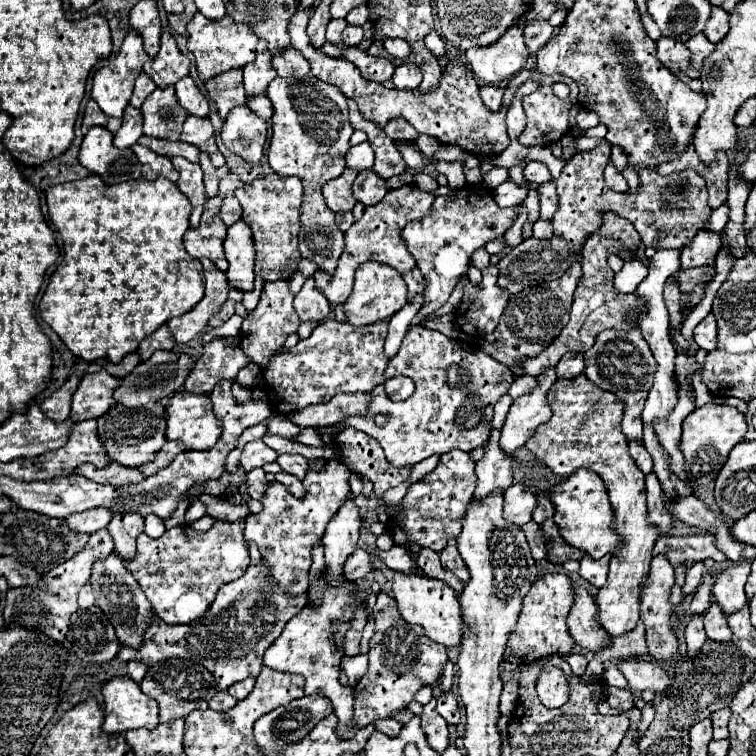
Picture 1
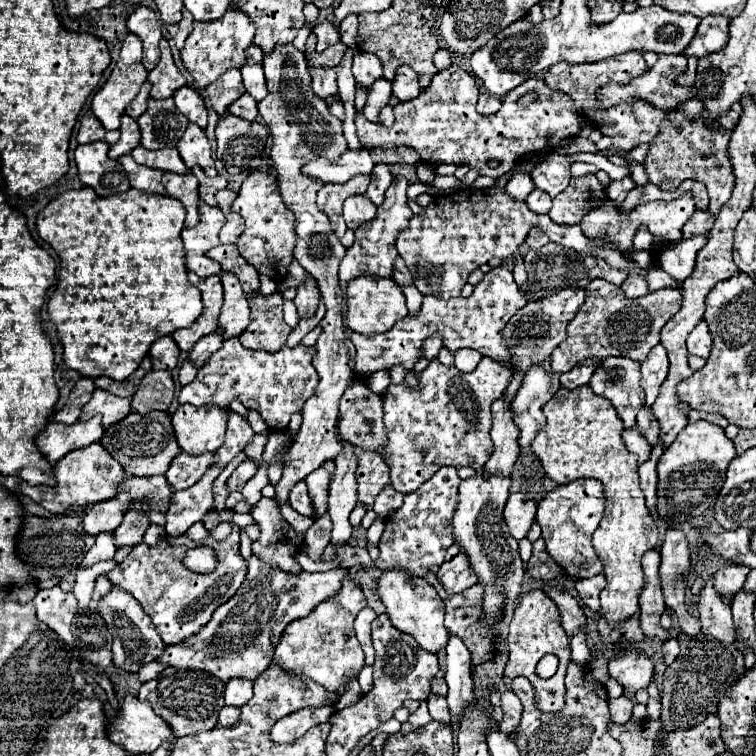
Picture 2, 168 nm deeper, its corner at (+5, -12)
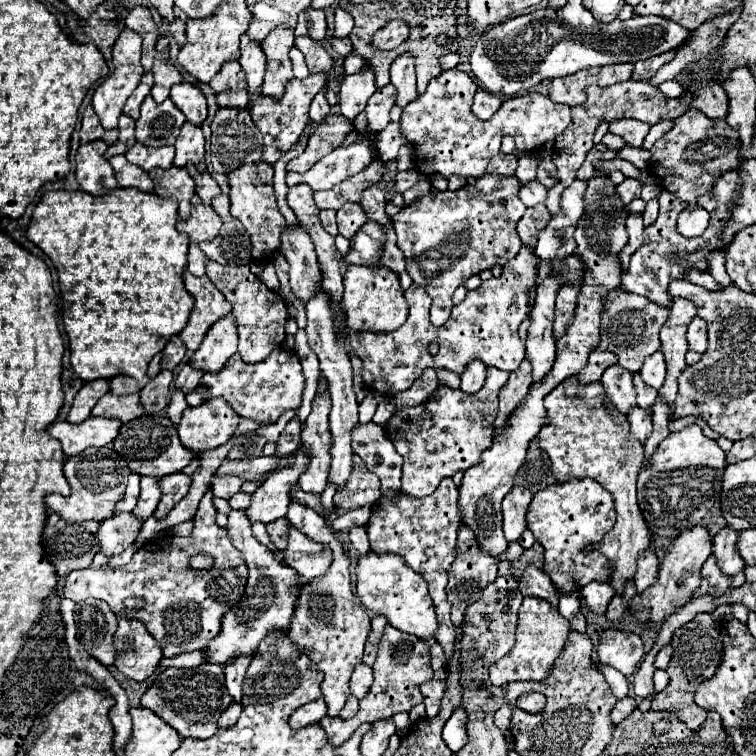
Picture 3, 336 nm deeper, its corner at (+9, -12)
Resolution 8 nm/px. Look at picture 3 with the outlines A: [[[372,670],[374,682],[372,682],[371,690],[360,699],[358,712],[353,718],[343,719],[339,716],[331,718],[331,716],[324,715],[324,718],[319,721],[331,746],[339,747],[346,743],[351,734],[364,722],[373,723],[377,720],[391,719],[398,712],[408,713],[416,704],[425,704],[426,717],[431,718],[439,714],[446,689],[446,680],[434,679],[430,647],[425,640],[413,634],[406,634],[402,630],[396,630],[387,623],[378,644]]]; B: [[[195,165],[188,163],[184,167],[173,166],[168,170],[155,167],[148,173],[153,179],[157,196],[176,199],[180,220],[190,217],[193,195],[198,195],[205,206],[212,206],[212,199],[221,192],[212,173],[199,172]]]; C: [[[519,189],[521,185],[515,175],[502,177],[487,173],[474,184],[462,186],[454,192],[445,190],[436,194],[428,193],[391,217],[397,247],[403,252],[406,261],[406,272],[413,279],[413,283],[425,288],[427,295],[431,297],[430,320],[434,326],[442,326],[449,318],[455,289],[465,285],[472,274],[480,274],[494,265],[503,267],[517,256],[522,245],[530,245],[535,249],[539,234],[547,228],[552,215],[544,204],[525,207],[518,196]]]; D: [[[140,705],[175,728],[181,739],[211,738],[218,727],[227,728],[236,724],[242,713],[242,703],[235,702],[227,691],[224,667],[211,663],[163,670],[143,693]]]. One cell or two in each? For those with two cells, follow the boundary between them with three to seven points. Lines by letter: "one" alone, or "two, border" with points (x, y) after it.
A: two, border (433, 679), (431, 678), (419, 688), (422, 702)
B: two, border (184, 167), (194, 182), (196, 194)
C: two, border (526, 207), (522, 216), (516, 222), (515, 227), (522, 244)
D: two, border (234, 701), (218, 717), (216, 721), (218, 726)

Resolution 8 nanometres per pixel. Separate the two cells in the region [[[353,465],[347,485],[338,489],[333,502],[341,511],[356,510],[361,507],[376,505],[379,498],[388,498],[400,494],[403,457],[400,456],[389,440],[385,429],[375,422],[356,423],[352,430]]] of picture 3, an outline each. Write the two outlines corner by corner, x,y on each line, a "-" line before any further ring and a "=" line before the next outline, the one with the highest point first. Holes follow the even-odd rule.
373,421
366,424
356,423
352,430
352,448
354,454
357,454
363,460
367,469
374,472
379,478
383,498
392,499
392,497
400,494
403,457
398,454
384,428
=
357,454
353,455
353,465
347,485
343,489
338,489
334,495
335,508
341,511
372,507
382,497
379,478
367,469

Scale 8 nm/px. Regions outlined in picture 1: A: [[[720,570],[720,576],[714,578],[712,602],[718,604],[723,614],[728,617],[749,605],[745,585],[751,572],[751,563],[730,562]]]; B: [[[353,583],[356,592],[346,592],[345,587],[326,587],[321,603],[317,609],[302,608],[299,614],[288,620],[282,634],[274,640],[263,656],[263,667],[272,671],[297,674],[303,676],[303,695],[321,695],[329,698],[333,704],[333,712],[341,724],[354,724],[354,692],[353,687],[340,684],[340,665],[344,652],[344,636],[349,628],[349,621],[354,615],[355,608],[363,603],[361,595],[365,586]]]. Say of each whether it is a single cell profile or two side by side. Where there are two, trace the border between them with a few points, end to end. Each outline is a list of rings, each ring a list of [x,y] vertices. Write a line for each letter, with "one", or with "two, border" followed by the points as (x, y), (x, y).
A: one
B: one

